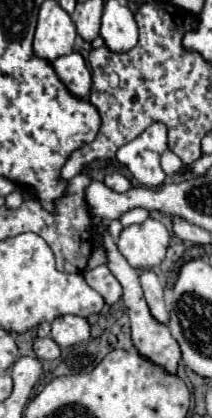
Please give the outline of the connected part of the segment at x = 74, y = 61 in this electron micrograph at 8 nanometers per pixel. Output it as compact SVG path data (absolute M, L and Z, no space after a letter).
M81 53L57 57L53 61L53 69L71 95L75 95L79 99L89 97L89 93L91 93L91 73L89 73Z

